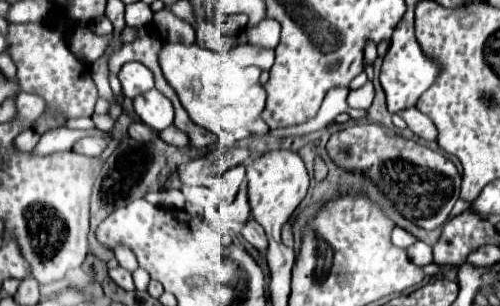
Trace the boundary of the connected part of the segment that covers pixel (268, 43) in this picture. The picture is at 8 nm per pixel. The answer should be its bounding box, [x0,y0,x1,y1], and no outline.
[252,17,280,47]

